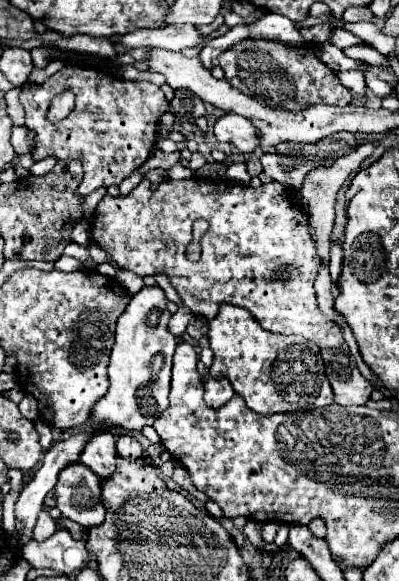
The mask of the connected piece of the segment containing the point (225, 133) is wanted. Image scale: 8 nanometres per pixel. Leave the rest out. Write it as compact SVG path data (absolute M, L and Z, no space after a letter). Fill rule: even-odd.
M224 115L214 125L214 135L218 141L234 143L242 153L252 153L260 147L260 131L240 115Z

